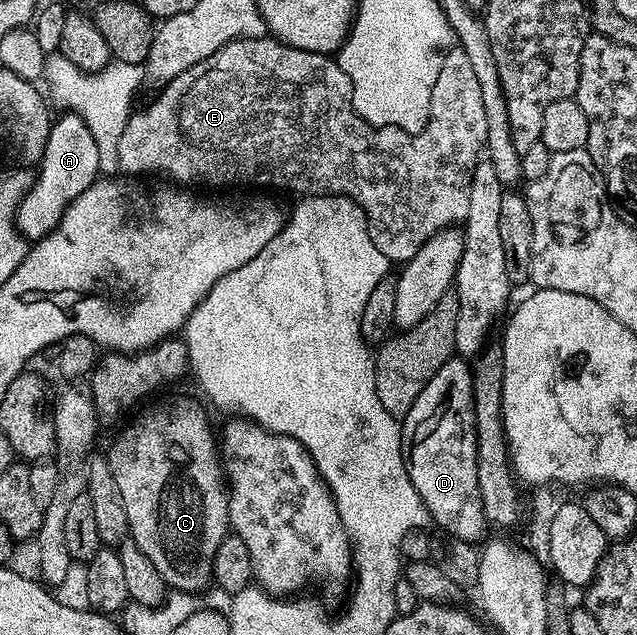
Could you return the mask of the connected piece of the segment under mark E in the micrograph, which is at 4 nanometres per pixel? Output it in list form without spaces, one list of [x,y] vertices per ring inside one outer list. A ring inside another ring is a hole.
[[[273,36],[243,37],[237,41],[229,41],[220,51],[208,55],[200,63],[188,67],[180,75],[169,78],[165,82],[162,94],[151,103],[147,109],[139,108],[131,112],[128,123],[124,127],[124,135],[120,135],[118,148],[118,167],[126,173],[163,173],[171,177],[182,187],[198,187],[194,185],[275,185],[278,189],[291,189],[297,195],[347,195],[361,205],[366,212],[366,220],[370,224],[370,234],[384,251],[384,255],[391,263],[405,263],[432,239],[442,229],[448,229],[465,222],[468,215],[468,195],[474,168],[478,166],[480,158],[486,149],[488,135],[488,115],[484,115],[484,91],[480,89],[480,79],[476,79],[476,70],[471,60],[461,47],[454,47],[446,53],[444,63],[440,67],[440,79],[436,79],[436,87],[432,89],[432,103],[430,104],[430,121],[418,133],[405,133],[397,125],[383,124],[377,129],[377,124],[361,117],[354,110],[352,103],[352,83],[350,76],[343,71],[333,56],[325,53],[314,53],[306,48],[298,48],[294,44],[287,44]]]

